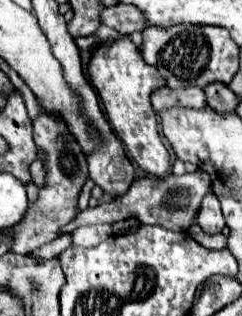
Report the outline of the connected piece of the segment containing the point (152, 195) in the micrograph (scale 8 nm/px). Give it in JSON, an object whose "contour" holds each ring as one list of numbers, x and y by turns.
{"contour":[[196,169,194,173,186,173,182,177,176,177,172,173,164,179,142,177,142,179,134,181,122,197,112,199,108,203,100,203,98,207,88,207,82,213,78,213,78,217,70,225,62,227,62,233,72,233,74,229,78,229,82,225,116,223,116,221,122,221,128,217,136,217,148,225,160,225,168,231,186,231,188,225,192,223,192,219,196,217,200,201,206,193,210,193,210,175,200,169]]}

